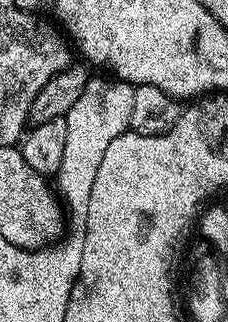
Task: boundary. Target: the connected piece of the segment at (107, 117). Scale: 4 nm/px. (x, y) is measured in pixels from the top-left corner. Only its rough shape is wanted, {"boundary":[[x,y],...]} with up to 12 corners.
{"boundary":[[89,79],[65,116],[55,188],[89,202],[107,146],[130,131],[134,85]]}

